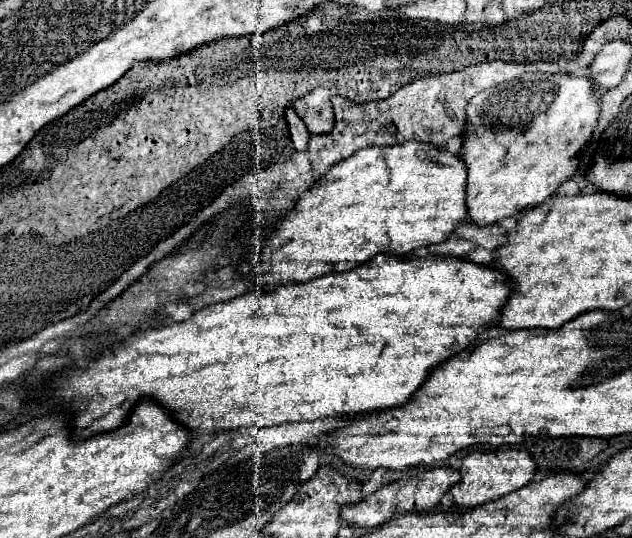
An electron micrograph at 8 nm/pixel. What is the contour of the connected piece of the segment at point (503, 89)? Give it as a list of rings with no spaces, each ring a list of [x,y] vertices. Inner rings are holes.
[[[527,73],[519,79],[491,87],[471,99],[467,105],[467,131],[463,143],[463,159],[469,167],[467,177],[467,209],[469,219],[477,225],[497,223],[499,219],[513,217],[527,207],[543,203],[555,195],[557,189],[571,179],[579,165],[585,145],[591,141],[593,127],[599,121],[601,97],[595,95],[593,79],[589,75],[553,75],[553,73]]]

